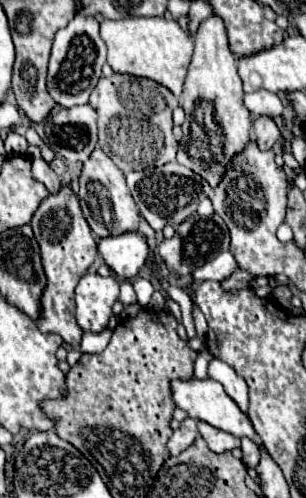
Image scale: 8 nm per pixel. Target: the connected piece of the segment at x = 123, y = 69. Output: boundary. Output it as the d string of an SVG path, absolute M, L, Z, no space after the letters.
M137 16L137 18L121 18L121 20L105 18L101 22L99 34L107 44L107 64L113 68L113 72L147 76L149 80L167 86L175 96L181 94L185 70L189 66L189 54L193 52L193 42L187 36L187 32L179 28L175 20L165 20L161 16L157 18Z

